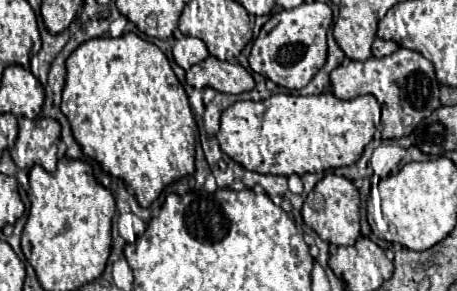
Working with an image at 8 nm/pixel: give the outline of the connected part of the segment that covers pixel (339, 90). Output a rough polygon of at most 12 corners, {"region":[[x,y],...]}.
{"region":[[407,48],[331,72],[341,100],[373,94],[385,140],[441,106],[433,64]]}

